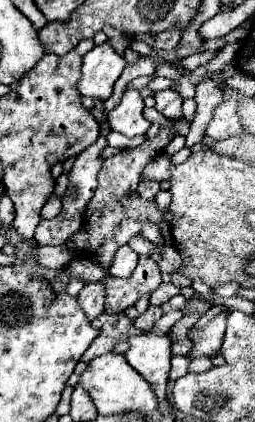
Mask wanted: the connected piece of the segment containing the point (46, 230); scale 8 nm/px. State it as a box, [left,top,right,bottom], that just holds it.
[34,135,108,245]

